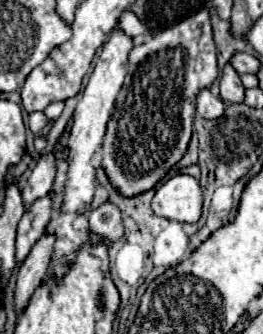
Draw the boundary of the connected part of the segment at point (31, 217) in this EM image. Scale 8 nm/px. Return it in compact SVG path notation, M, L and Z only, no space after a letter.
M46 195L38 199L20 219L18 223L18 237L16 237L16 263L22 263L34 243L42 237L48 219L52 217L52 197Z

